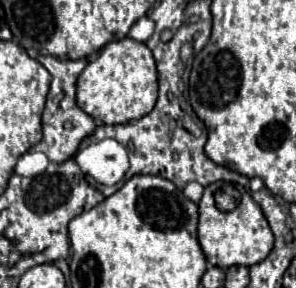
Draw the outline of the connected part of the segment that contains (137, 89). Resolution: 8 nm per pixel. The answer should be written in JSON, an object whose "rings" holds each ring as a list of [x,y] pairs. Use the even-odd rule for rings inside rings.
{"rings":[[[130,37],[108,43],[78,77],[78,107],[106,125],[140,119],[154,109],[158,97],[158,73],[152,51]]]}

